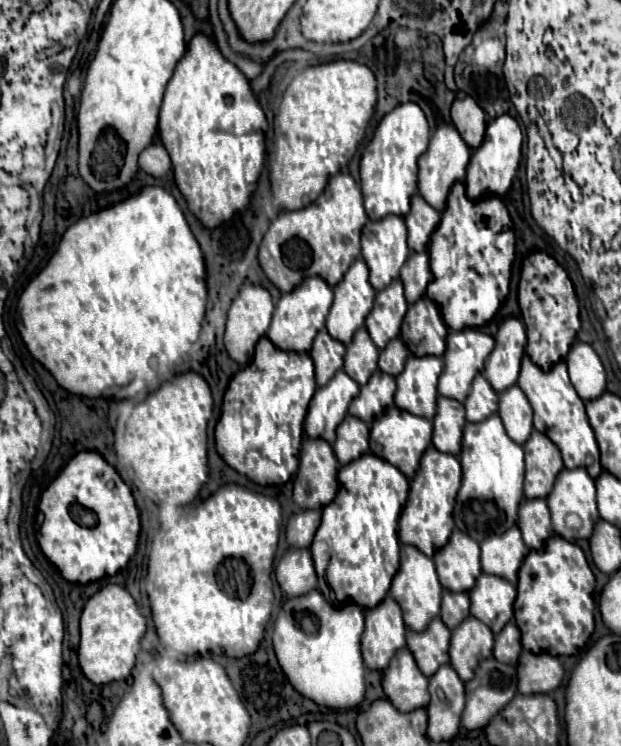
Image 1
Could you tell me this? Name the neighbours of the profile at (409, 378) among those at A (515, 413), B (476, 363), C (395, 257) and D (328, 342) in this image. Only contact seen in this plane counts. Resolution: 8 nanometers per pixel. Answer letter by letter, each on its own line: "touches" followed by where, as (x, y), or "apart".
A: apart
B: touches (440, 375)
C: apart
D: apart

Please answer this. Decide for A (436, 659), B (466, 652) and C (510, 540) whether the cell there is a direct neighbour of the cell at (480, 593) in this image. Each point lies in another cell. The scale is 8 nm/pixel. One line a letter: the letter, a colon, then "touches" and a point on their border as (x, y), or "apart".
A: apart
B: touches (483, 623)
C: touches (500, 577)

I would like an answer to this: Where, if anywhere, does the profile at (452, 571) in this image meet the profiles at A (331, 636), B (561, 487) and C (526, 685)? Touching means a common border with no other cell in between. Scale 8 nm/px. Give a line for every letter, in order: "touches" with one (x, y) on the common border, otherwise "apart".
A: apart
B: apart
C: apart

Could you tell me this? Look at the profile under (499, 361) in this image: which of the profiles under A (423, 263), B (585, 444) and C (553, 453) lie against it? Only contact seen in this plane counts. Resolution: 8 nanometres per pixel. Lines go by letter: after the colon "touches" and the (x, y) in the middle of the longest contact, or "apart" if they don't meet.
A: apart
B: touches (520, 369)
C: apart

